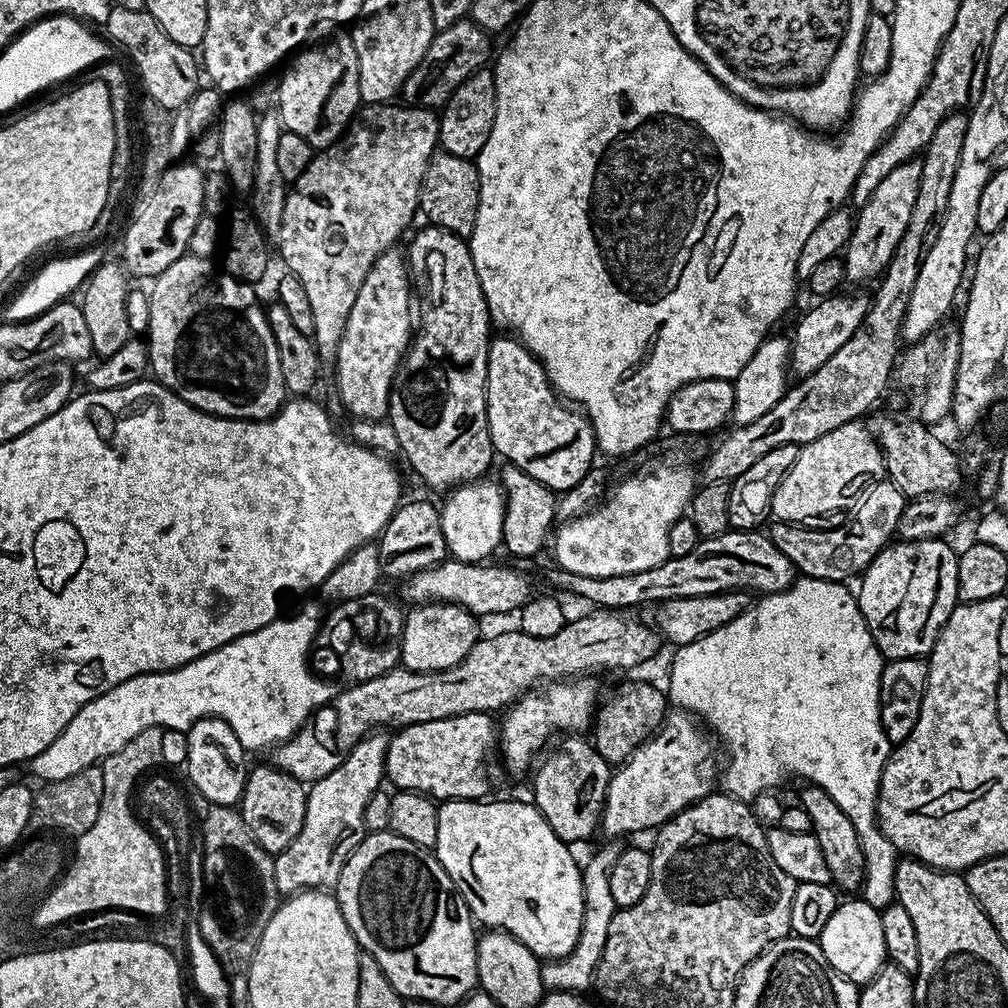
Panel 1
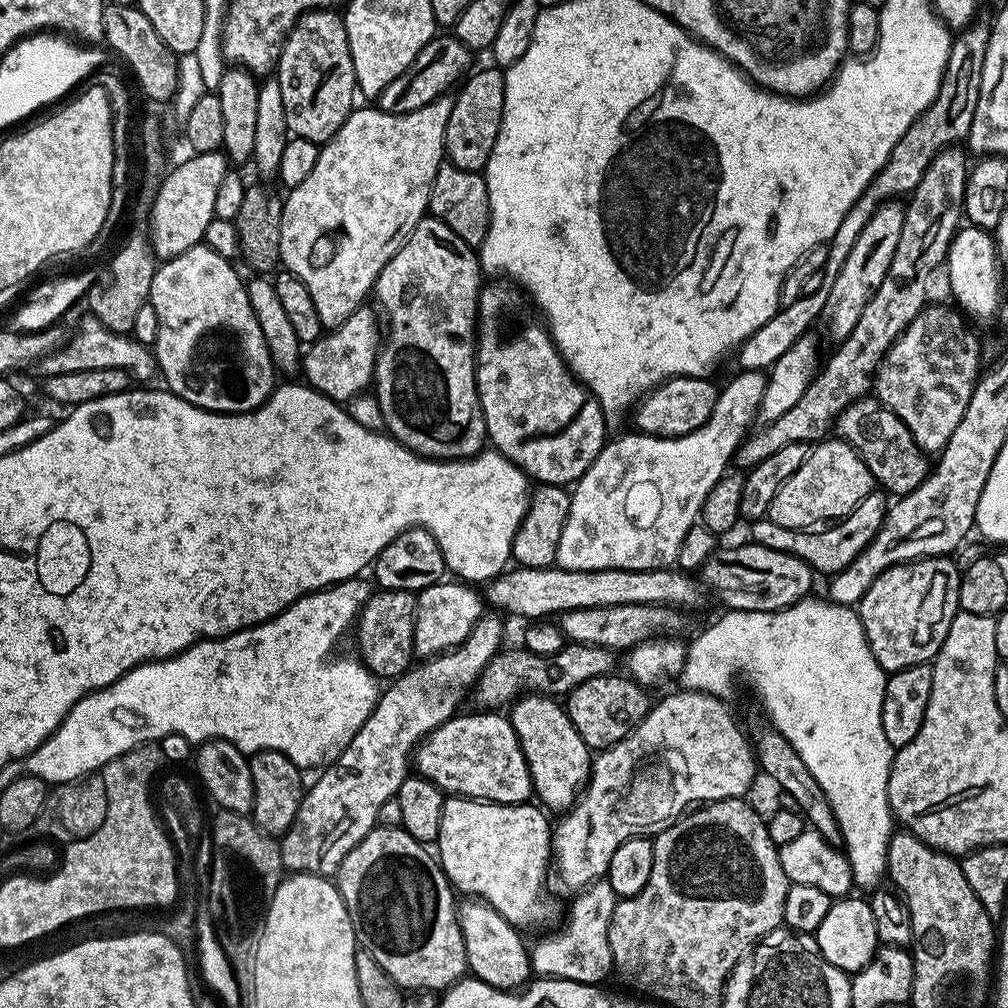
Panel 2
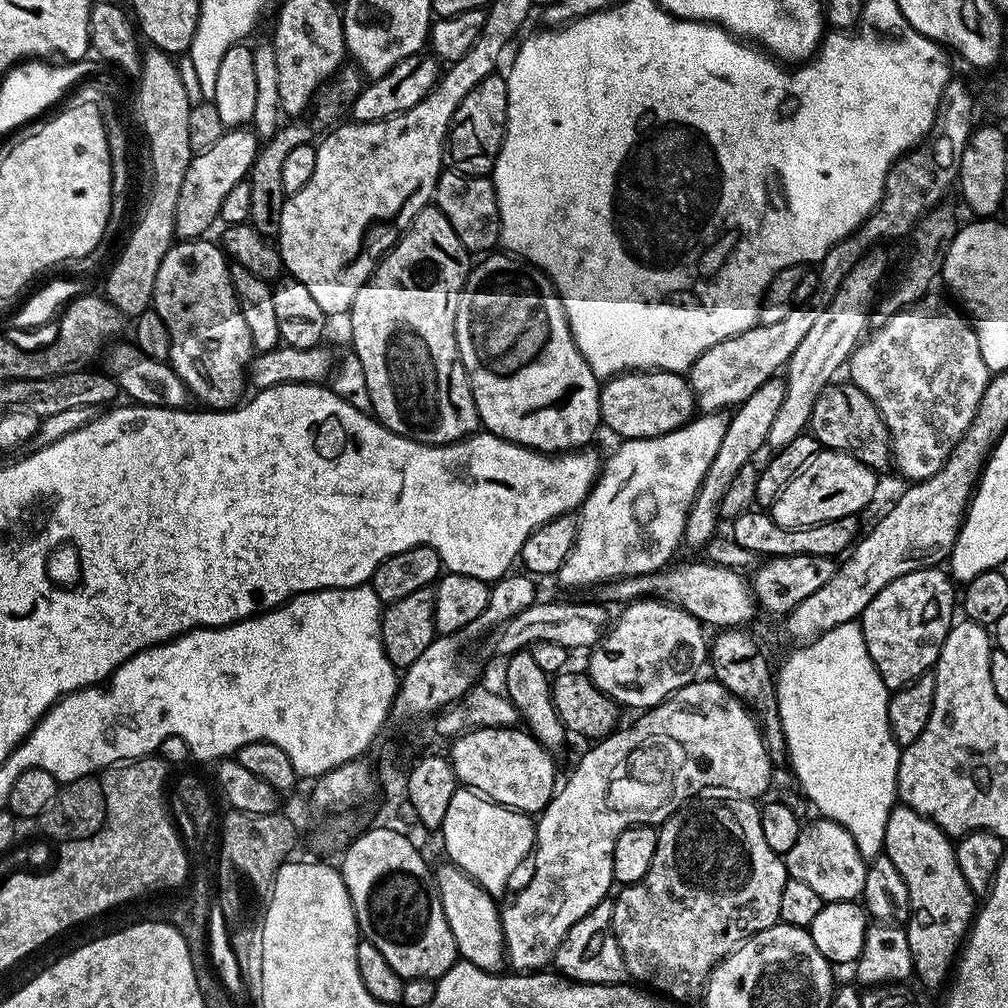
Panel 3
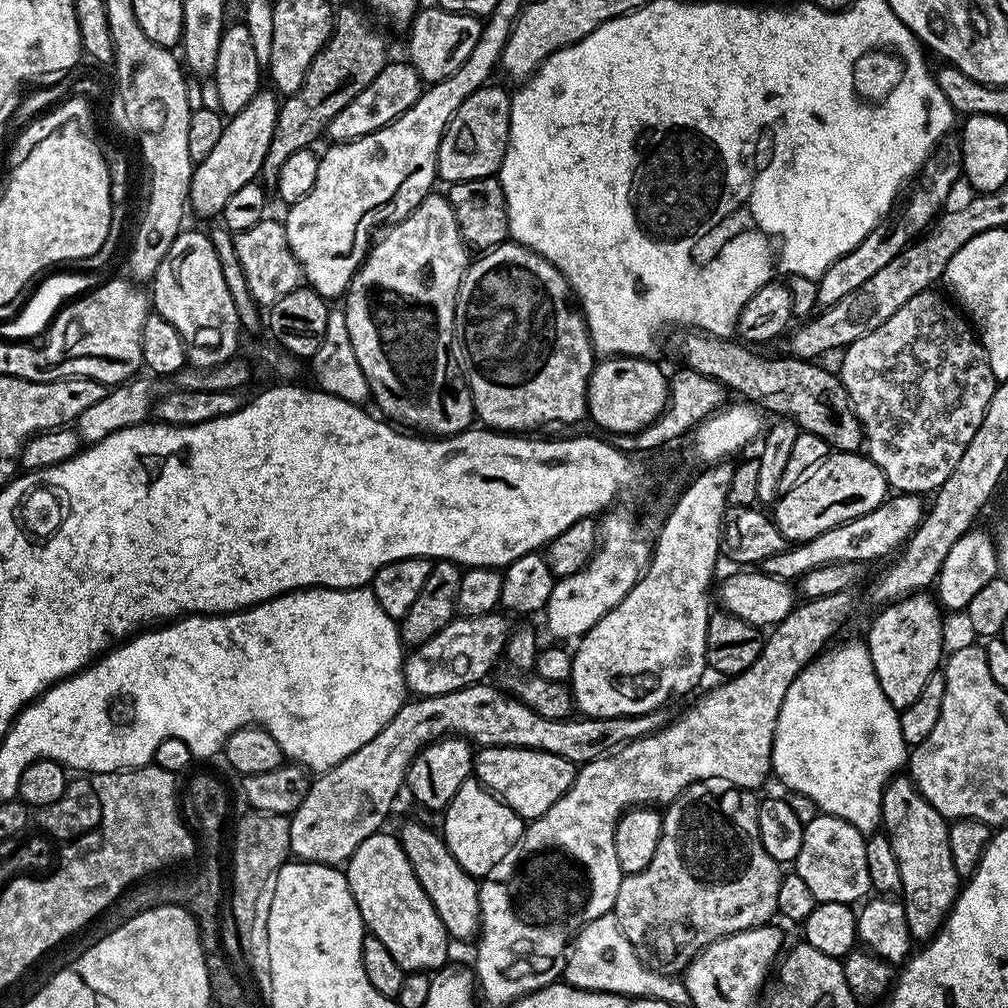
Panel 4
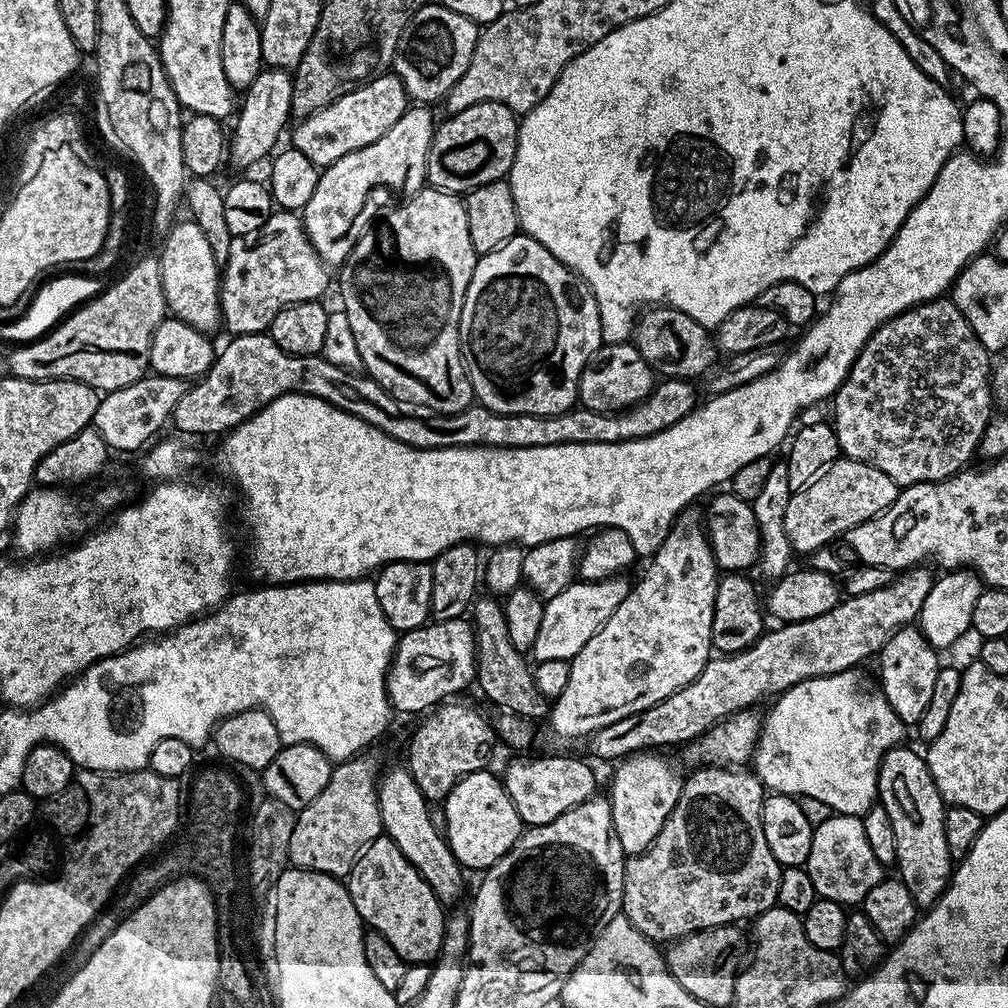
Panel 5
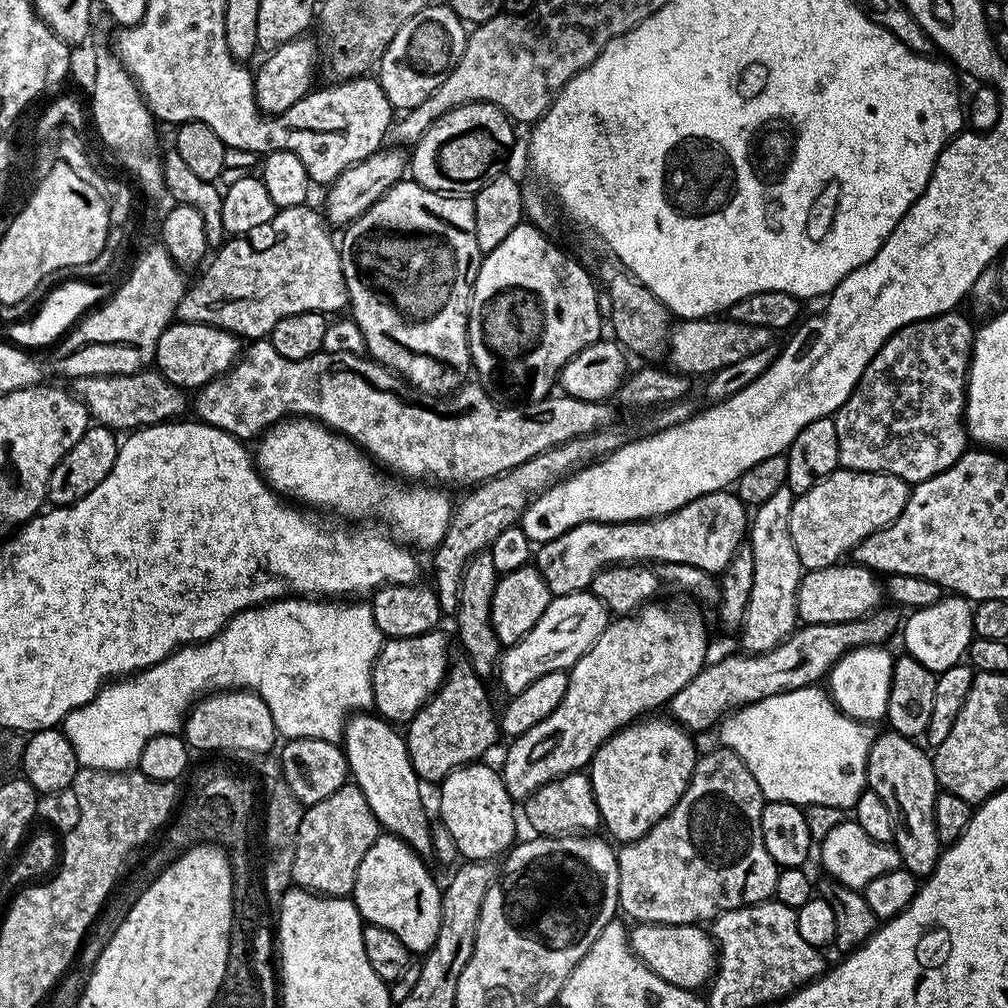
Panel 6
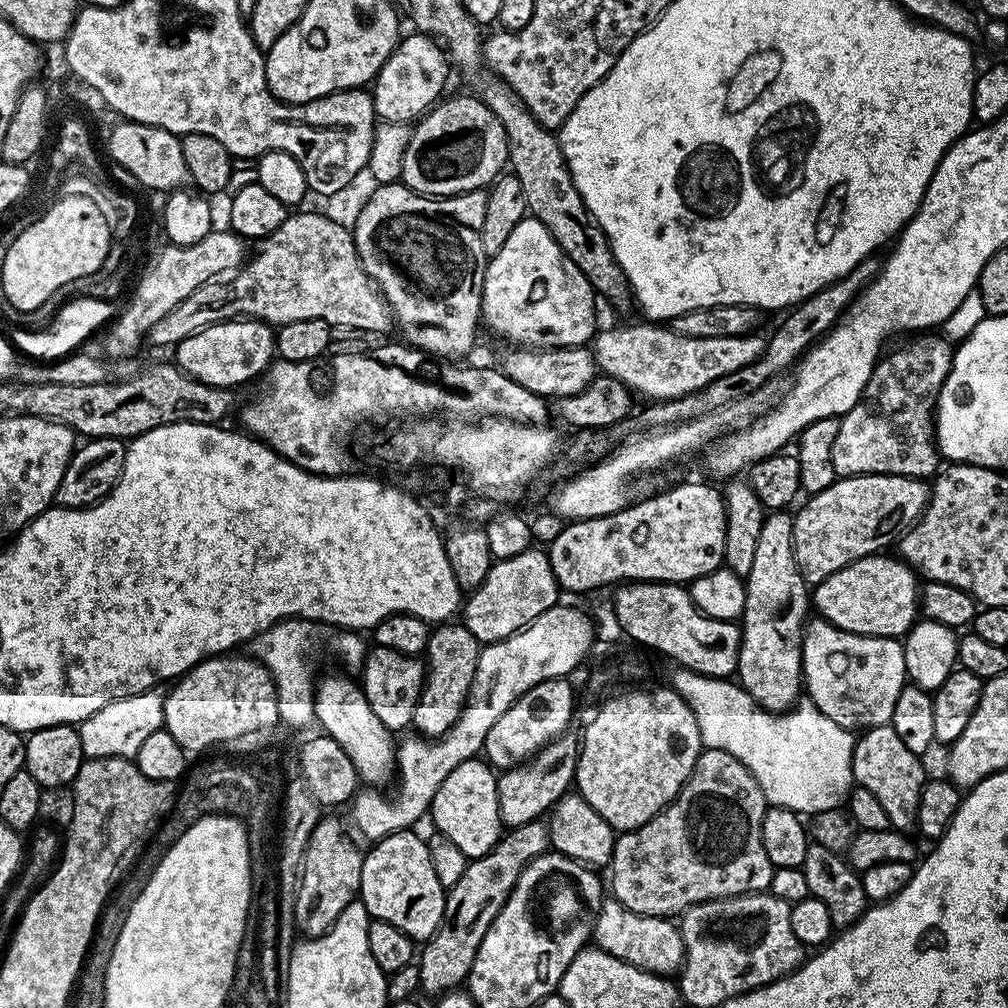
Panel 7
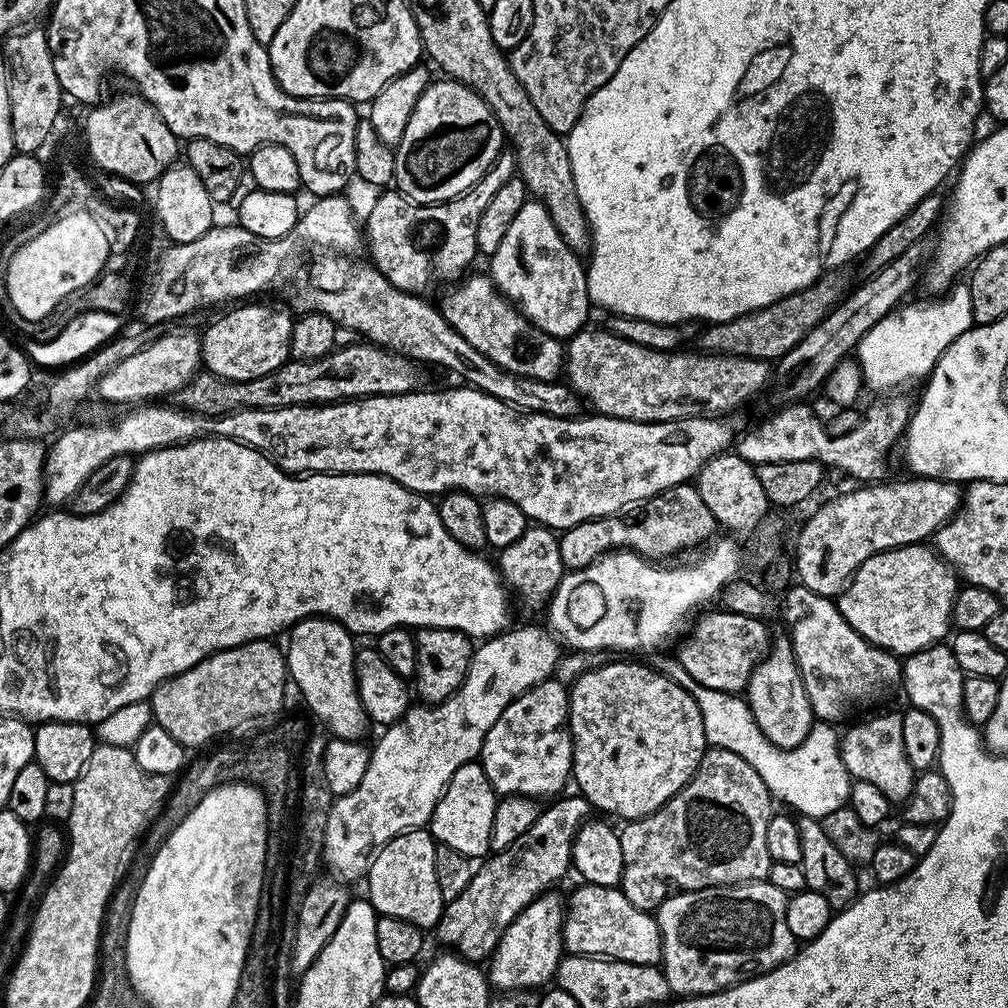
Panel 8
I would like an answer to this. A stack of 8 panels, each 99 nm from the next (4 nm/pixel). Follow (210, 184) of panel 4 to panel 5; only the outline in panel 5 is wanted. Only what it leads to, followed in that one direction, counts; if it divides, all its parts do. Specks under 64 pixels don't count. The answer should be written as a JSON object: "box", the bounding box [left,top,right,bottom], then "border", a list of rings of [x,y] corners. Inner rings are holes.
{"box":[230,67,292,168],"border":[[[265,67],[258,78],[250,82],[243,96],[244,105],[241,108],[239,105],[234,116],[236,129],[230,132],[230,160],[240,168],[248,168],[258,163],[264,155],[267,157],[281,143],[279,140],[284,127],[285,132],[289,127],[288,120],[292,116],[292,76],[285,69]]]}

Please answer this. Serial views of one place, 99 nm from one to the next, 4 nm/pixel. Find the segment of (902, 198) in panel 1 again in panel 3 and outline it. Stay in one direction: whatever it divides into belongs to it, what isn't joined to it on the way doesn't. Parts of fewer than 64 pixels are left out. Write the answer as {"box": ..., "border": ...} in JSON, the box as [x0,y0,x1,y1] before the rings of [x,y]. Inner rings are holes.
{"box":[767,254,888,449],"border":[[[865,254],[849,270],[846,278],[841,282],[840,288],[834,294],[834,298],[818,314],[818,318],[812,323],[810,331],[802,337],[802,342],[798,345],[798,350],[794,350],[794,354],[790,354],[786,365],[788,376],[785,375],[783,377],[784,397],[782,398],[782,406],[778,410],[778,415],[774,417],[774,423],[770,425],[770,434],[768,435],[767,443],[769,449],[785,448],[786,446],[790,446],[790,442],[794,442],[794,438],[805,435],[806,429],[812,422],[812,411],[814,410],[814,402],[818,398],[818,394],[822,394],[825,386],[837,379],[836,371],[839,368],[841,371],[847,365],[848,361],[852,358],[852,351],[865,339],[866,331],[864,332],[864,327],[868,324],[868,311],[871,308],[873,311],[874,308],[872,294],[875,292],[880,278],[884,274],[884,267],[888,264],[886,257],[876,255]]]}

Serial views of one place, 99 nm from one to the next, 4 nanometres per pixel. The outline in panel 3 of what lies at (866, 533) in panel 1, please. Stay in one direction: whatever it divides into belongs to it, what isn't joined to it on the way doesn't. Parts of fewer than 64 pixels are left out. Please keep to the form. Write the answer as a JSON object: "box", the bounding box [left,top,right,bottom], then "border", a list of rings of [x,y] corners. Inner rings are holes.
{"box":[730,510,861,558],"border":[[[753,510],[731,521],[730,535],[734,542],[738,542],[738,546],[742,546],[745,550],[754,550],[757,558],[793,556],[794,554],[814,554],[836,558],[847,553],[855,545],[858,533],[861,531],[858,521],[856,516],[847,516],[838,518],[834,522],[815,524],[809,528],[783,528],[778,526],[778,522],[772,520],[767,511]]]}

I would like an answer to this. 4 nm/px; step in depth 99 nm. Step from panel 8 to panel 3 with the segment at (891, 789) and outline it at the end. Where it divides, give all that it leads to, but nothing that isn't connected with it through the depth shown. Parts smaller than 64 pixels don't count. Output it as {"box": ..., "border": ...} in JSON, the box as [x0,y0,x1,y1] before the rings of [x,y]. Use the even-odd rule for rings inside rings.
{"box":[883,803,978,988],"border":[[[897,803],[886,822],[883,855],[888,856],[890,861],[894,862],[894,867],[902,876],[908,891],[906,912],[907,916],[909,916],[908,924],[906,923],[906,931],[910,938],[912,966],[915,975],[918,980],[920,976],[921,982],[928,988],[936,988],[940,983],[943,985],[949,979],[950,969],[961,951],[978,911],[977,897],[970,890],[966,878],[962,878],[962,870],[958,866],[958,858],[956,857],[953,841],[933,820],[918,814],[918,810],[907,808],[905,804]]]}

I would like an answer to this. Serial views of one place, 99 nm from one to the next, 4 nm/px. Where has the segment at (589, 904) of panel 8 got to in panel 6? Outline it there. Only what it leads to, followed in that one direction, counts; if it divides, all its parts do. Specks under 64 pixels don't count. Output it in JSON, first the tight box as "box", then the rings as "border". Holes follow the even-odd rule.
{"box":[630,923,718,989],"border":[[[637,923],[631,929],[630,943],[636,957],[646,966],[650,966],[650,970],[654,970],[658,978],[679,988],[703,989],[718,967],[718,949],[711,935],[699,924]]]}

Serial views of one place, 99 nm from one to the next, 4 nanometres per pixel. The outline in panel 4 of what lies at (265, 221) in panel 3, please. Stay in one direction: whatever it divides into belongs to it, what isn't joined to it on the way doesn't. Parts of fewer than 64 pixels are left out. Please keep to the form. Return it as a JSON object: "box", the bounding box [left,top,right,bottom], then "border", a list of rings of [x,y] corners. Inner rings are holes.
{"box":[260,8,390,186],"border":[[[357,8],[335,9],[330,38],[322,50],[318,50],[314,62],[310,62],[310,70],[306,70],[302,86],[283,97],[278,122],[274,126],[274,138],[270,138],[270,150],[266,150],[264,164],[260,167],[265,185],[275,186],[282,162],[298,150],[312,148],[315,140],[325,135],[334,114],[338,114],[338,110],[346,110],[346,106],[350,106],[350,102],[354,102],[354,98],[358,98],[358,94],[362,94],[362,90],[366,90],[366,86],[370,86],[384,65],[389,63],[390,56],[383,38],[368,25],[369,17]]]}

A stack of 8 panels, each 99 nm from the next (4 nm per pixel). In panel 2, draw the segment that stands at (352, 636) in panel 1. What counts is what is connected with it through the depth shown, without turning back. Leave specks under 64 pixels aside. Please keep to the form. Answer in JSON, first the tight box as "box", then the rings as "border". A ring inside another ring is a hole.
{"box":[354,588,416,682],"border":[[[389,588],[373,591],[354,625],[354,633],[360,639],[359,659],[367,664],[374,676],[385,676],[385,681],[391,682],[413,667],[415,621],[416,593]]]}

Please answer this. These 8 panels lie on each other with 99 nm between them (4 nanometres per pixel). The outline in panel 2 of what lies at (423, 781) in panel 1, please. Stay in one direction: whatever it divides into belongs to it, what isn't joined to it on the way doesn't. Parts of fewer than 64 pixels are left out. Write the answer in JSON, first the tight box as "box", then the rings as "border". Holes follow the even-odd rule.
{"box":[414,710,533,804],"border":[[[479,710],[469,716],[457,714],[420,741],[414,753],[414,768],[434,782],[449,797],[467,796],[490,804],[522,804],[533,799],[532,779],[522,746],[507,715]]]}

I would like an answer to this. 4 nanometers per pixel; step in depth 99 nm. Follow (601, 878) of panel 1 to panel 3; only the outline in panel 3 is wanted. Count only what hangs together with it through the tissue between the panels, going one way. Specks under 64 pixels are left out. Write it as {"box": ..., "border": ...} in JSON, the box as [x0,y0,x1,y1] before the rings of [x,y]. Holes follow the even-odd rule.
{"box":[555,900,629,984],"border":[[[603,900],[586,918],[574,922],[558,946],[555,967],[561,977],[581,984],[623,984],[629,979],[622,950],[612,933],[612,900]]]}

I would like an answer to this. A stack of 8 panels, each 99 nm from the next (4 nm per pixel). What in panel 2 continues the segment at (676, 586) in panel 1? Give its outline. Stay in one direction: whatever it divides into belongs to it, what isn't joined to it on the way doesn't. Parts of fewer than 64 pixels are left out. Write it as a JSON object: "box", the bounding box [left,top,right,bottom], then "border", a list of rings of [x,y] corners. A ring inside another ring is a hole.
{"box":[698,542,814,612],"border":[[[751,542],[736,544],[733,548],[717,547],[698,569],[698,576],[703,587],[733,612],[777,612],[794,606],[811,593],[808,591],[814,579],[812,567],[802,562],[802,558]]]}

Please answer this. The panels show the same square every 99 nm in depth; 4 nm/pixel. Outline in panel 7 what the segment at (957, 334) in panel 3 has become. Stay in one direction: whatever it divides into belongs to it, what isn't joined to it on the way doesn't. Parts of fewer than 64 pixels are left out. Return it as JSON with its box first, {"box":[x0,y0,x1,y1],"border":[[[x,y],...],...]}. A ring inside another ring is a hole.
{"box":[832,334,954,478],"border":[[[936,334],[917,335],[920,337],[910,341],[905,348],[900,348],[889,356],[888,353],[881,355],[877,360],[876,368],[870,374],[870,382],[866,382],[858,402],[844,416],[839,417],[838,438],[834,438],[832,447],[832,465],[837,477],[886,474],[932,478],[937,475],[942,457],[936,446],[934,413],[936,399],[950,374],[954,348],[943,335],[932,335]]]}

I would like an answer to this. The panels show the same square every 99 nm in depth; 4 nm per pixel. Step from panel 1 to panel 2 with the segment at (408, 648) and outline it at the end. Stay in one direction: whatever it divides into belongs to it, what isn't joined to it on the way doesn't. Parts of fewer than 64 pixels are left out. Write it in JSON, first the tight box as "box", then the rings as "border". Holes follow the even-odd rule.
{"box":[414,579,486,658],"border":[[[445,579],[438,584],[426,586],[416,593],[416,621],[414,622],[414,653],[420,658],[431,658],[466,642],[470,630],[486,611],[486,600],[475,592],[468,582]]]}

